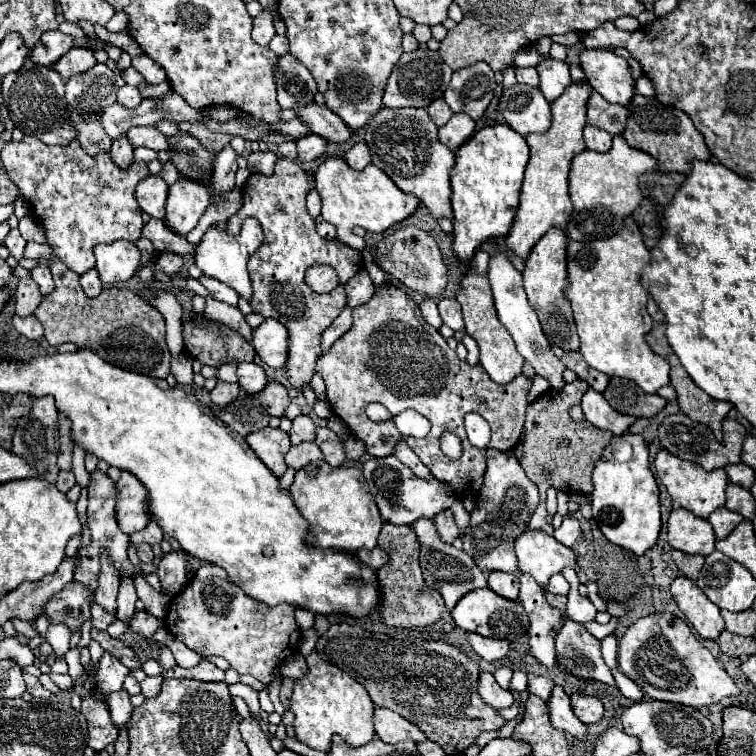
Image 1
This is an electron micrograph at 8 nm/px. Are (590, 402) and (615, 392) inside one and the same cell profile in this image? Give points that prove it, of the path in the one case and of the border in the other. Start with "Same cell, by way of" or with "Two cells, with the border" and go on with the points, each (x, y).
Two cells, with the border (602, 393), (604, 399), (616, 411), (626, 415), (633, 415), (636, 418)

